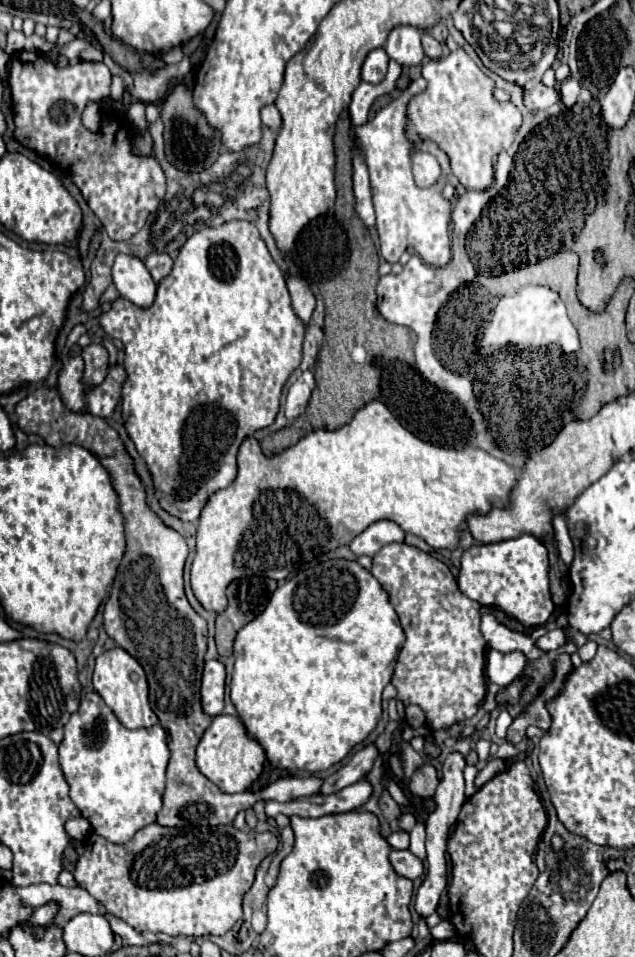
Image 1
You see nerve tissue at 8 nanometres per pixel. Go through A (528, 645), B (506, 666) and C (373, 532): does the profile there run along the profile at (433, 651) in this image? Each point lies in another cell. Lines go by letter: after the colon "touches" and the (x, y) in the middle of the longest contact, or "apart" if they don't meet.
A: touches (480, 629)
B: touches (484, 667)
C: touches (385, 545)

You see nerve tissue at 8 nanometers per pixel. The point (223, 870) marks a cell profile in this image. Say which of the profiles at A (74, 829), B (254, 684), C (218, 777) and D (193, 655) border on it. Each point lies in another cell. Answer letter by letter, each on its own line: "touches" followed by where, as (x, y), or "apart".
A: touches (86, 836)
B: apart
C: apart
D: touches (192, 826)

